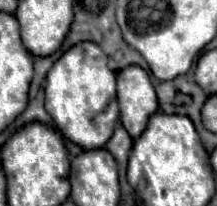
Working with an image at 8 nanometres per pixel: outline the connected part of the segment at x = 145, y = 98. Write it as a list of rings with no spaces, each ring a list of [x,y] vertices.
[[[129,65],[117,73],[117,101],[123,127],[137,139],[147,127],[151,113],[159,109],[155,89],[143,67]]]

